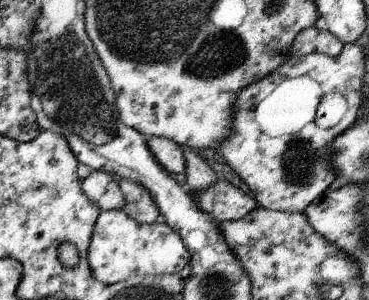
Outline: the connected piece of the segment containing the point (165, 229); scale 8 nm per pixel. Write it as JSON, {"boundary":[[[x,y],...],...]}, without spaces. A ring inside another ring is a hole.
{"boundary":[[[122,210],[100,212],[95,221],[87,258],[95,278],[115,284],[132,276],[180,274],[191,261],[191,253],[183,238],[165,221],[143,224]]]}

